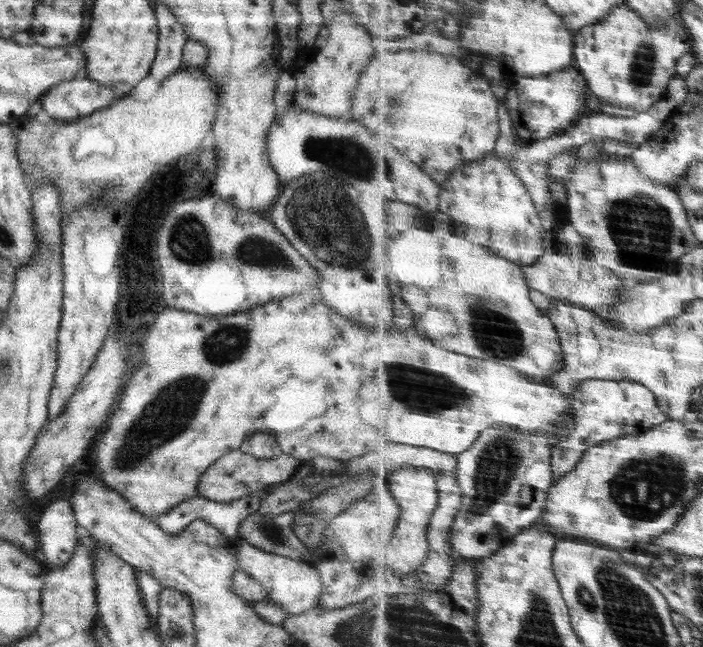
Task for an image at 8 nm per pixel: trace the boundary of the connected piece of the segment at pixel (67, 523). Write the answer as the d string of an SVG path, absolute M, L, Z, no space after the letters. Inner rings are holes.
M52 500L40 514L36 522L39 556L43 562L62 566L70 562L78 546L76 527L78 526L69 501Z

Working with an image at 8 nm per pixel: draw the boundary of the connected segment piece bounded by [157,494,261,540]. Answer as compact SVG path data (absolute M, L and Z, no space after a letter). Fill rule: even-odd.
M251 494L247 496L242 496L236 500L228 501L227 503L221 503L206 499L206 497L194 497L188 500L184 500L178 506L171 508L166 514L158 516L157 525L168 534L168 536L176 536L180 534L182 530L190 526L194 520L204 520L208 522L210 526L218 529L218 532L221 532L226 538L232 540L238 540L240 523L242 520L246 519L250 513L256 511L260 506L260 497L259 495Z

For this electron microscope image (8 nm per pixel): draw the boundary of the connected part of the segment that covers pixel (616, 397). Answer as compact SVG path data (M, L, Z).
M586 379L571 397L576 408L577 426L567 440L553 449L554 480L560 480L576 469L590 448L622 436L650 432L653 428L670 421L670 417L658 401L657 393L634 379Z

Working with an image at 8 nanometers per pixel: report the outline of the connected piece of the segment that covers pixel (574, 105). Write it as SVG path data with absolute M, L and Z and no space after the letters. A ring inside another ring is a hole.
M568 68L566 72L554 72L554 76L542 75L536 78L522 78L509 90L508 108L512 117L512 127L524 143L534 143L556 135L570 126L582 112L590 94L590 83L578 68Z

